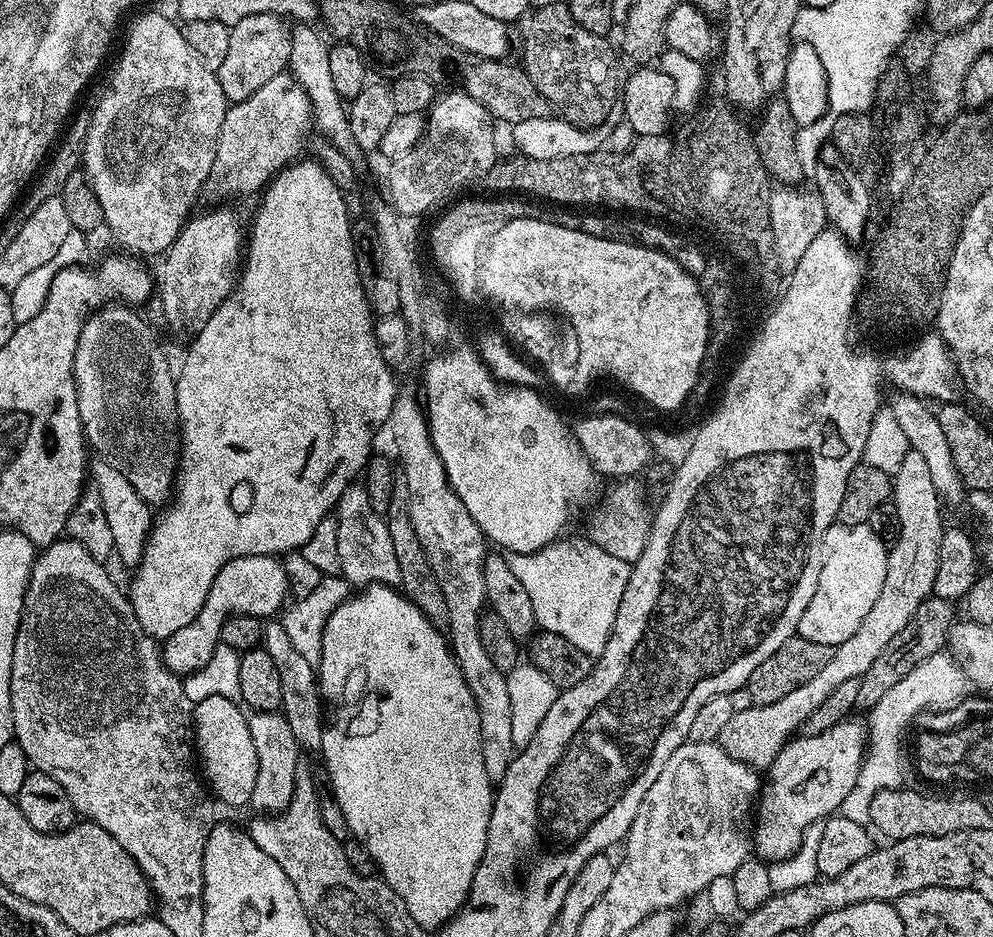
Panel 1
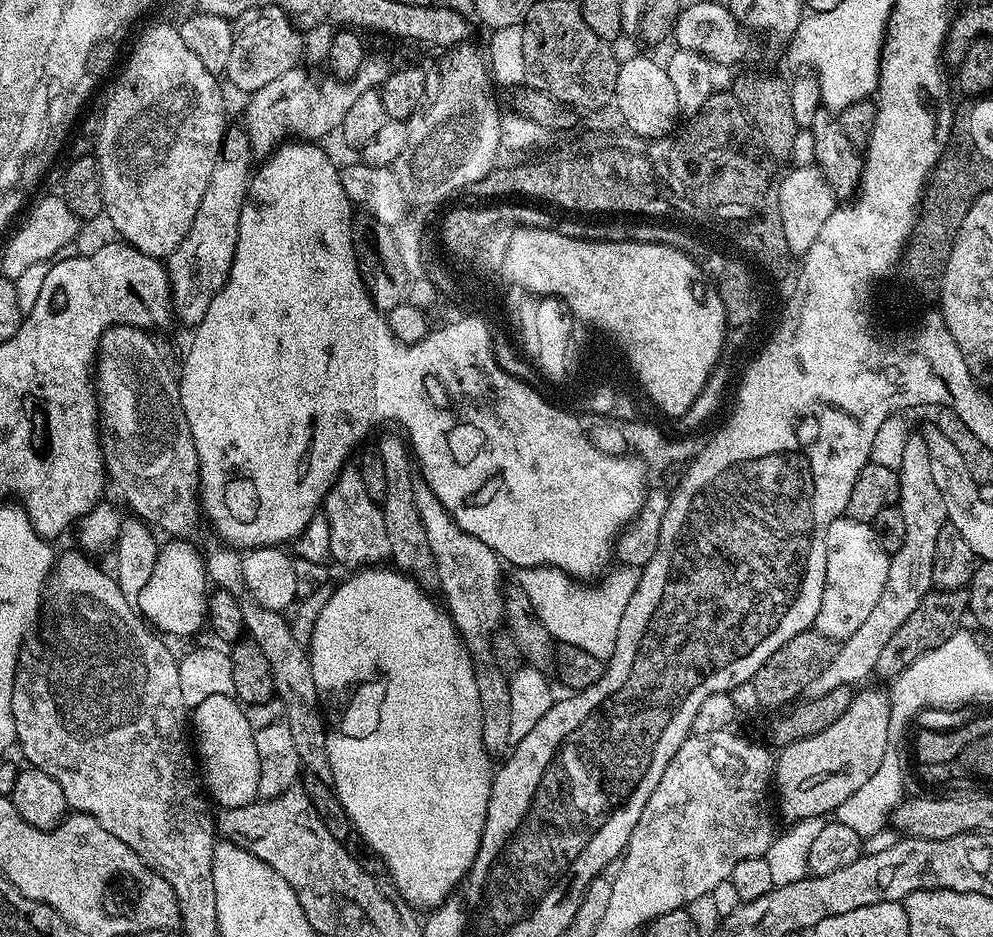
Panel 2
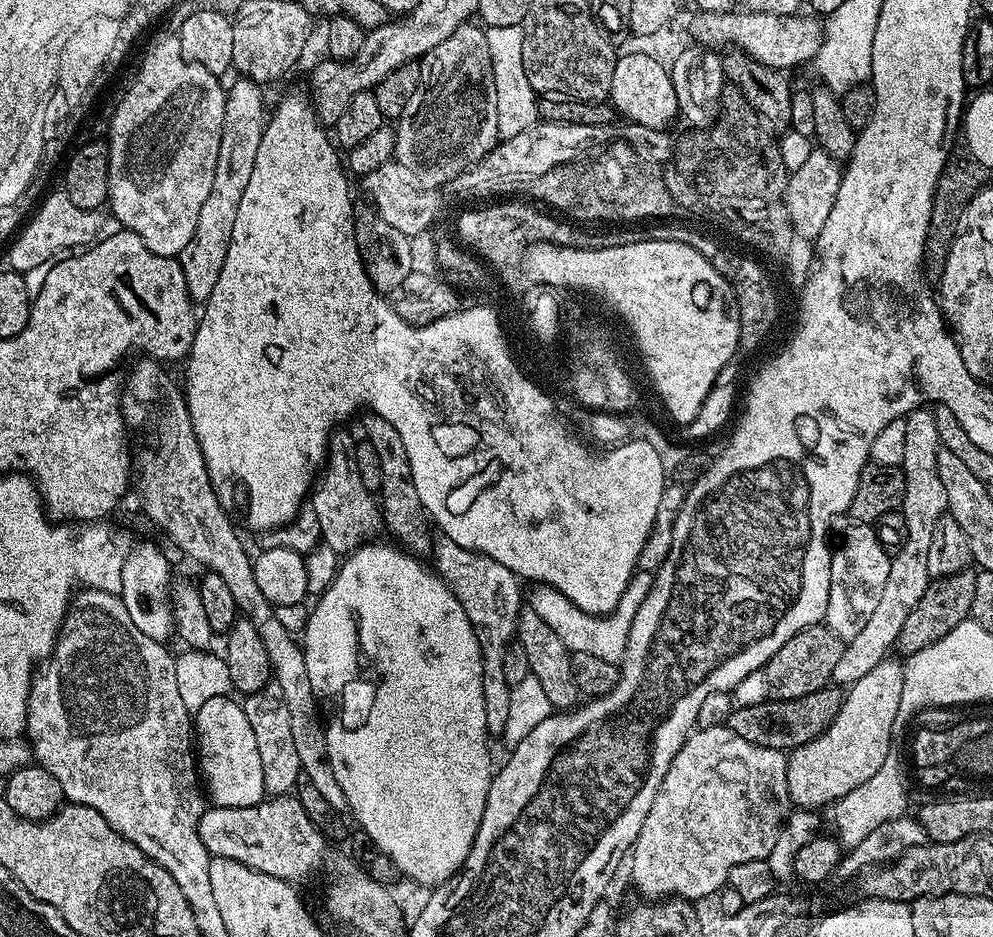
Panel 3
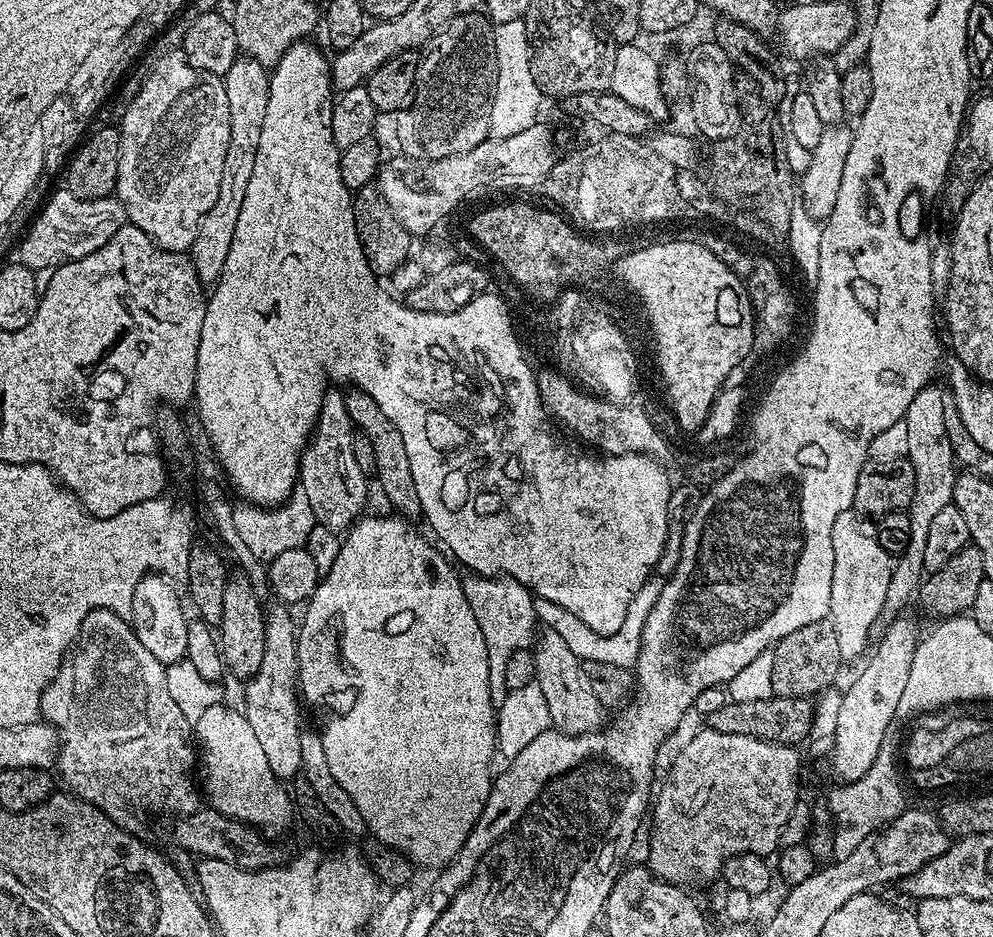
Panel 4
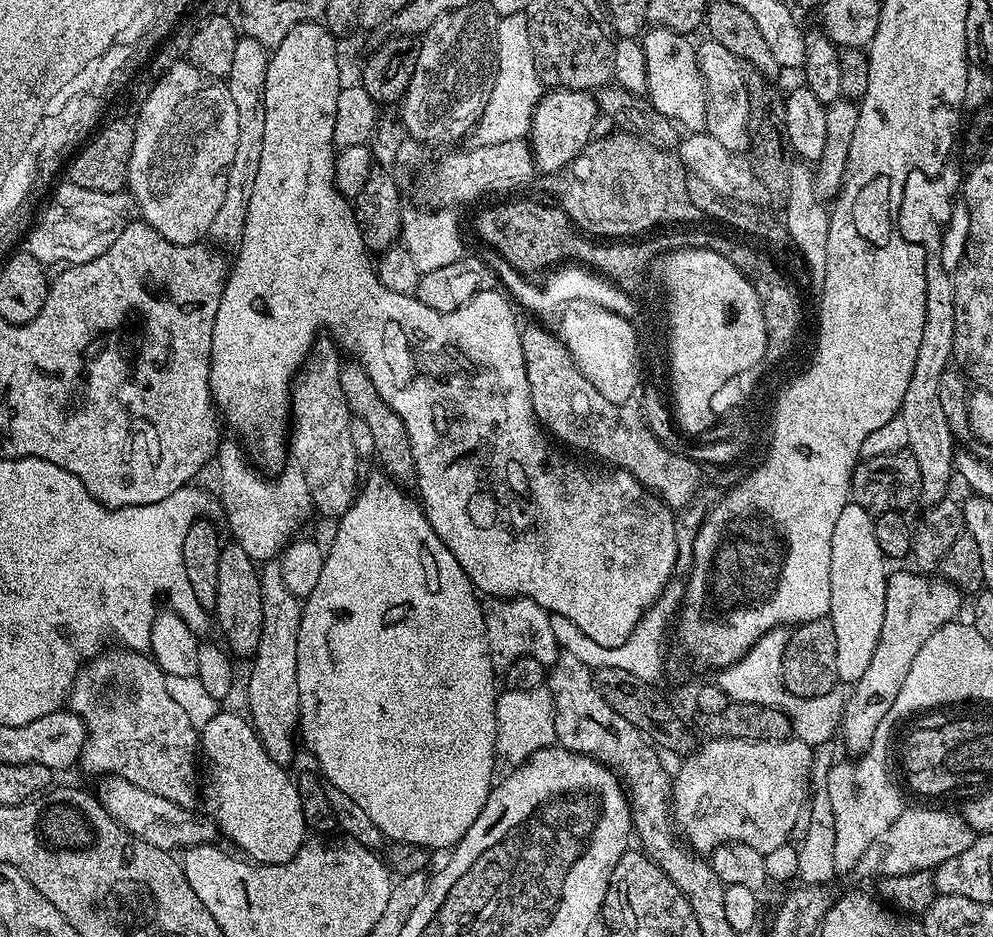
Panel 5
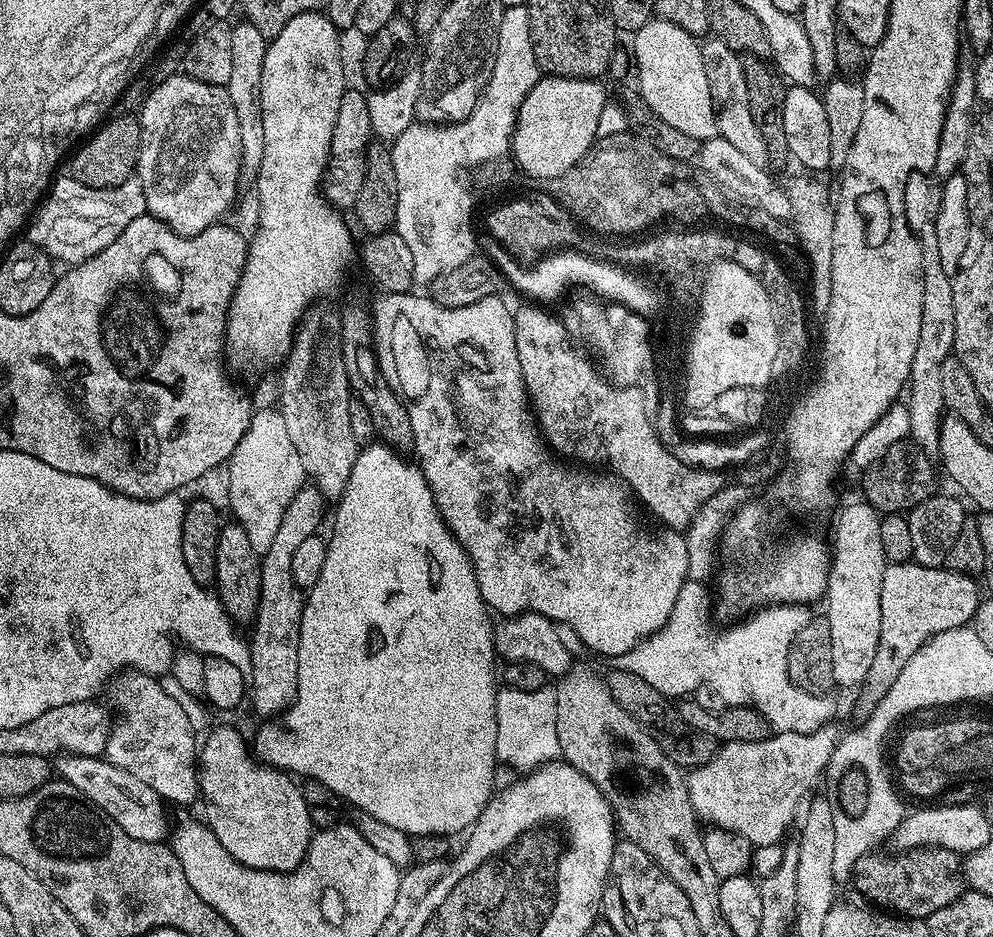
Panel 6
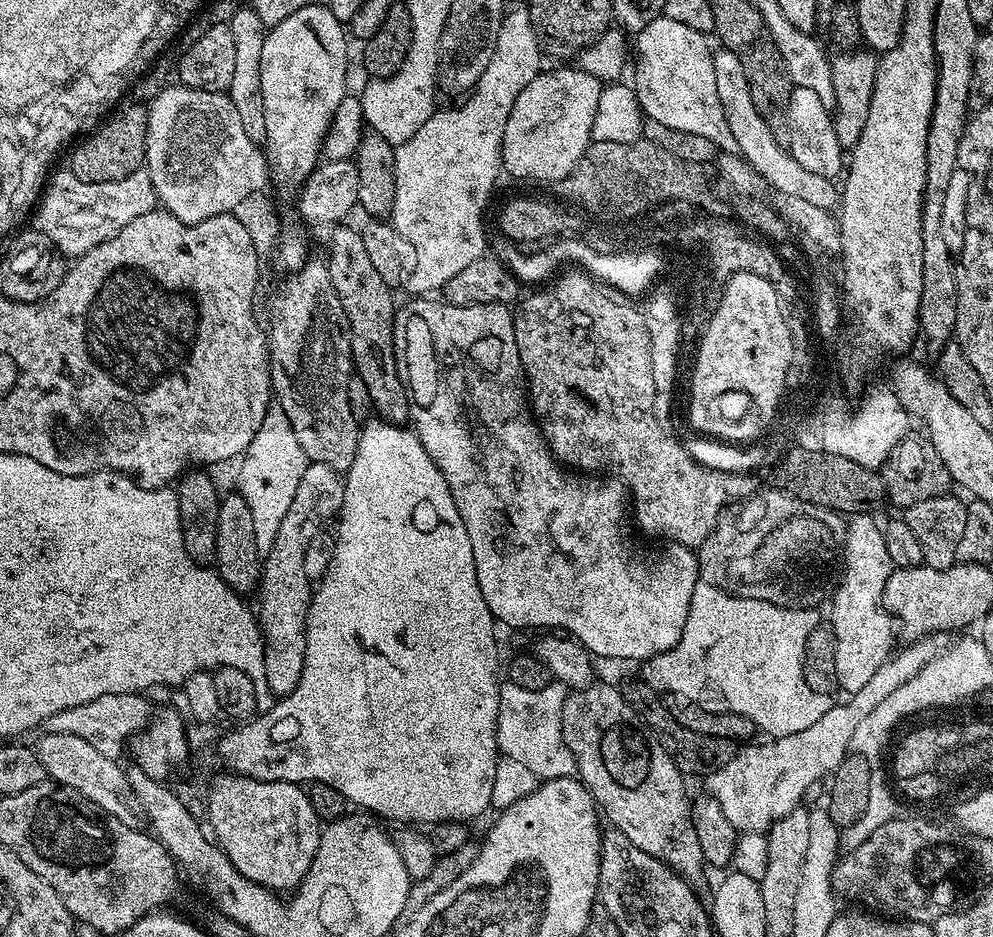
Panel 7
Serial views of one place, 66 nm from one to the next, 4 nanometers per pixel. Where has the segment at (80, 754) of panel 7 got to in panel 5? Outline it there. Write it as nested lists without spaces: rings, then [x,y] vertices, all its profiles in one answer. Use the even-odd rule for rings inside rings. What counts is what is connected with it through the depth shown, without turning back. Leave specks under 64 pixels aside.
[[[105,776],[97,784],[100,785],[94,788],[94,795],[110,818],[114,818],[114,822],[118,822],[130,834],[142,838],[142,842],[150,842],[150,846],[172,852],[199,844],[217,843],[218,829],[207,814],[178,806],[170,802],[170,798],[162,798],[162,794],[150,794],[150,790],[142,790],[142,786],[134,786],[134,782],[126,782],[117,776]]]

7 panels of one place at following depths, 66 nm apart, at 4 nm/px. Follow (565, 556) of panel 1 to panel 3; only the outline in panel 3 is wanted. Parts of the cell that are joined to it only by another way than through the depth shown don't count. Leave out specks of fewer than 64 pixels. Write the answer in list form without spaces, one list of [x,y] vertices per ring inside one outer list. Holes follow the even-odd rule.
[[[644,574],[633,576],[628,588],[622,594],[618,606],[607,616],[592,616],[588,612],[582,611],[570,602],[570,598],[566,598],[558,590],[551,588],[549,584],[540,584],[533,588],[536,589],[529,596],[527,593],[526,596],[527,607],[532,608],[534,614],[538,614],[538,618],[544,619],[546,626],[550,626],[550,630],[554,630],[554,634],[558,634],[558,638],[562,638],[562,642],[568,647],[569,652],[594,654],[594,658],[602,658],[606,662],[619,665],[620,661],[624,659],[628,628],[632,625],[632,619],[638,606],[642,606],[642,598],[646,598],[646,594],[652,589],[652,582]]]

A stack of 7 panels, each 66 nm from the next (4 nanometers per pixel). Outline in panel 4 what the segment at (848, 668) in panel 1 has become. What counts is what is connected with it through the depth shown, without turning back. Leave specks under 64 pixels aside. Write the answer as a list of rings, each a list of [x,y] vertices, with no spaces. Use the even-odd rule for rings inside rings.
[[[929,386],[914,394],[914,402],[904,415],[907,431],[907,460],[914,466],[914,498],[906,509],[910,518],[910,546],[893,563],[890,590],[886,590],[884,616],[895,617],[903,613],[908,603],[913,603],[919,593],[924,571],[924,554],[926,552],[926,530],[934,518],[948,504],[952,503],[954,482],[958,475],[958,465],[952,458],[950,438],[946,434],[946,392],[943,387]],[[944,391],[944,392],[943,392]]]

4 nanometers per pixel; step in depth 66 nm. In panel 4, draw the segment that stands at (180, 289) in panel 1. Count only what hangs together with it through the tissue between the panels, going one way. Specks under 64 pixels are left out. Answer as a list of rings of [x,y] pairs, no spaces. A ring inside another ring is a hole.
[[[238,58],[234,66],[222,77],[226,99],[230,102],[230,144],[226,146],[226,163],[222,166],[222,186],[214,206],[206,210],[206,218],[198,226],[198,238],[194,238],[190,259],[201,284],[215,285],[222,274],[226,254],[230,254],[230,242],[234,242],[234,229],[238,214],[242,214],[242,198],[246,198],[246,185],[254,170],[254,158],[258,155],[258,138],[262,138],[262,122],[266,122],[269,69],[257,60]]]

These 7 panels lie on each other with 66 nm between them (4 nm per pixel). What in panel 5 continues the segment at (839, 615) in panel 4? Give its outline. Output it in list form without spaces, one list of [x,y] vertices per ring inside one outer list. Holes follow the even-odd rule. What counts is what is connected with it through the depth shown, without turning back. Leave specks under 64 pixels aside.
[[[848,503],[842,510],[842,514],[838,514],[838,523],[834,526],[834,538],[830,542],[830,610],[828,611],[828,616],[831,617],[835,637],[837,638],[837,678],[845,685],[851,686],[856,683],[858,678],[862,678],[866,666],[870,666],[870,658],[874,654],[874,646],[878,646],[878,634],[882,634],[882,618],[886,614],[886,590],[888,589],[888,577],[890,575],[890,568],[887,568],[887,566],[889,567],[882,550],[878,550],[878,538],[874,538],[873,513],[867,512],[862,506],[857,504]]]

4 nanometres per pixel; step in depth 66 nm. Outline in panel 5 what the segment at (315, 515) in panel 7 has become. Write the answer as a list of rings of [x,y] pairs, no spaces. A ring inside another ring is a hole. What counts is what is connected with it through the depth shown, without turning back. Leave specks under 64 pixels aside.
[[[268,562],[259,569],[262,590],[262,638],[258,638],[258,650],[251,661],[252,673],[248,676],[248,712],[250,723],[260,735],[262,746],[274,762],[291,765],[298,748],[300,703],[298,702],[298,626],[302,611],[301,597],[290,594],[284,581],[284,570],[279,563]]]

